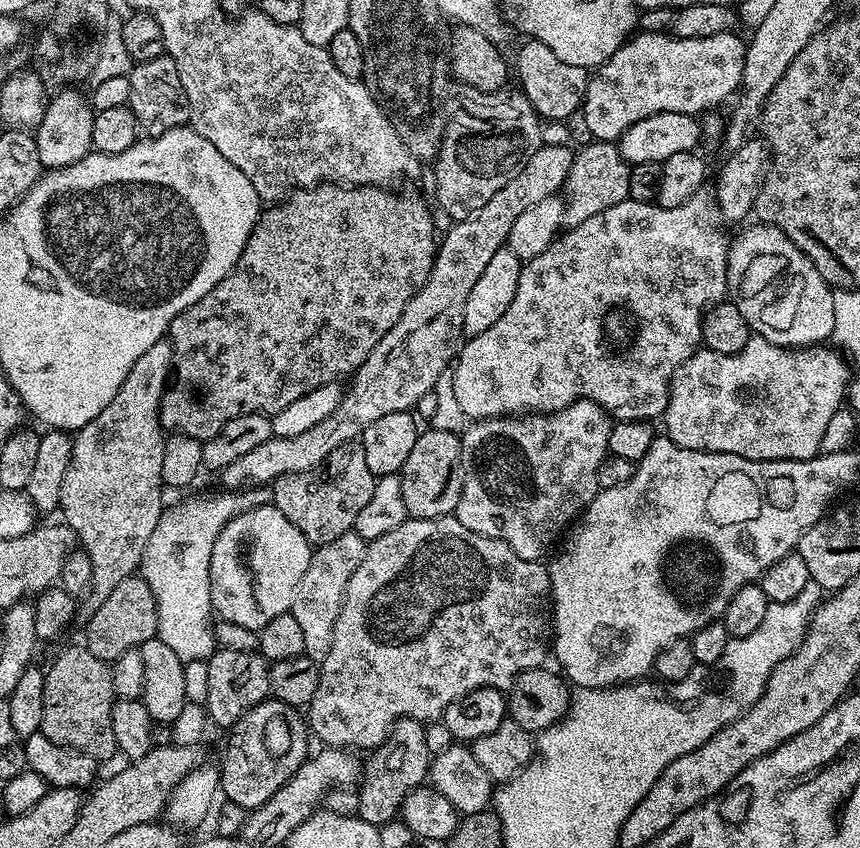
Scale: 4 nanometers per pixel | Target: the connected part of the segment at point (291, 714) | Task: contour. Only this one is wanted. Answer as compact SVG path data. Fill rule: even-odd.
M275 698L263 700L254 706L236 724L232 725L228 736L228 749L224 752L224 761L218 764L220 770L220 792L224 800L238 802L246 809L261 808L288 779L299 770L310 755L308 740L310 729L305 717L286 702Z

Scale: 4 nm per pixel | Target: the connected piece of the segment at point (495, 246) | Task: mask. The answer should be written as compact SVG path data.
M541 146L530 162L526 162L526 166L522 166L522 170L518 170L518 174L514 174L514 178L510 178L510 182L506 182L506 186L502 186L482 210L470 214L470 218L455 221L452 229L445 236L443 233L439 241L430 278L426 278L422 290L406 302L402 318L394 322L382 342L370 350L366 362L356 369L350 380L352 390L345 391L344 400L334 414L294 438L272 435L262 442L262 446L250 450L250 454L242 454L238 462L230 462L230 466L219 469L223 487L244 490L247 484L268 486L286 474L317 468L327 456L338 450L338 446L359 441L378 418L395 412L412 412L418 398L435 389L438 378L449 371L458 355L464 336L466 298L470 298L474 282L482 278L482 270L486 270L490 258L507 245L514 221L525 210L530 210L530 206L557 195L563 189L573 155L573 149Z

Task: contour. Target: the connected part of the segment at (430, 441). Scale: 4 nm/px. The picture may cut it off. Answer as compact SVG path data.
M429 427L427 431L417 435L414 450L410 450L398 473L402 482L402 498L406 498L406 510L414 520L453 515L464 489L460 436L434 427Z

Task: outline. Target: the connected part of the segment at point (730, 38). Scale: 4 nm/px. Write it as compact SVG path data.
M735 31L723 32L722 34L714 34L714 38L678 38L665 32L640 32L624 41L624 45L618 49L615 54L609 58L605 64L601 64L599 68L591 73L588 81L588 89L584 95L582 105L582 117L584 116L584 124L588 127L589 137L592 140L606 140L609 142L619 141L620 136L626 130L630 130L630 126L634 126L634 122L638 122L642 118L650 118L654 114L662 114L663 112L677 112L678 114L686 114L687 116L696 116L697 114L707 113L714 110L718 104L722 103L728 95L735 93L740 87L740 79L744 73L744 50L745 41L736 37Z

